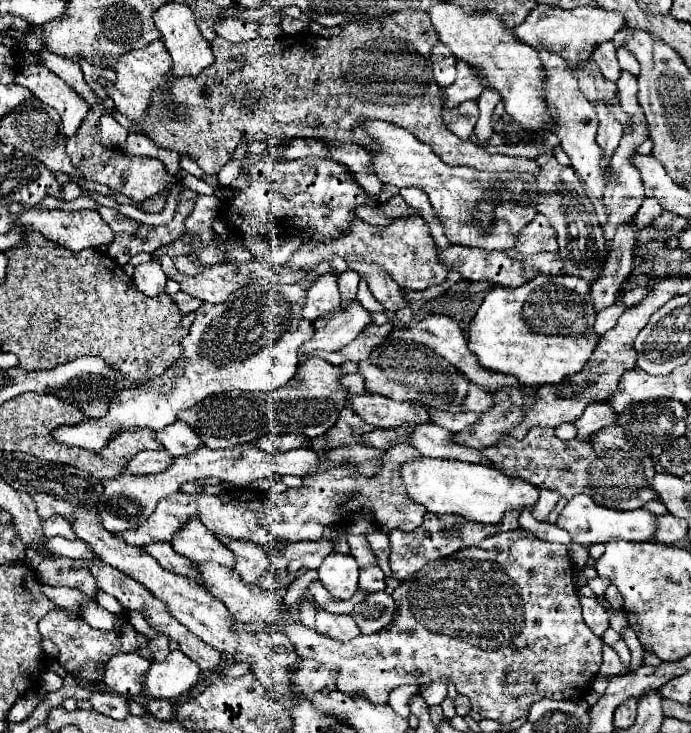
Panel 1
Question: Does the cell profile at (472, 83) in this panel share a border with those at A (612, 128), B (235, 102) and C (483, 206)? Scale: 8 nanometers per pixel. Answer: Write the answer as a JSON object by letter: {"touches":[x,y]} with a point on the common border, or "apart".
{"A":"apart","B":{"touches":[441,98]},"C":"apart"}

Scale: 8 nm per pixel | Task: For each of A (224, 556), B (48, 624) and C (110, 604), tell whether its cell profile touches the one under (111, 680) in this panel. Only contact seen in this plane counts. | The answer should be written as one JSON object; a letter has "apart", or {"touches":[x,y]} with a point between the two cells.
{"A":"apart","B":{"touches":[109,661]},"C":"apart"}

